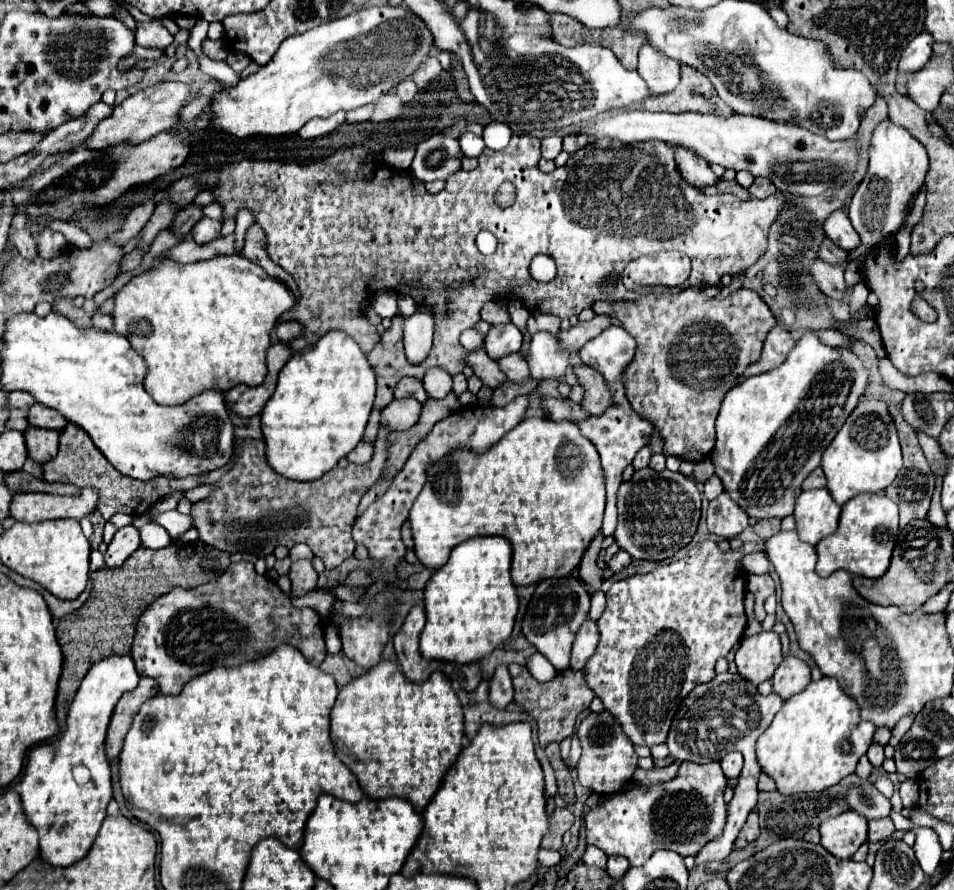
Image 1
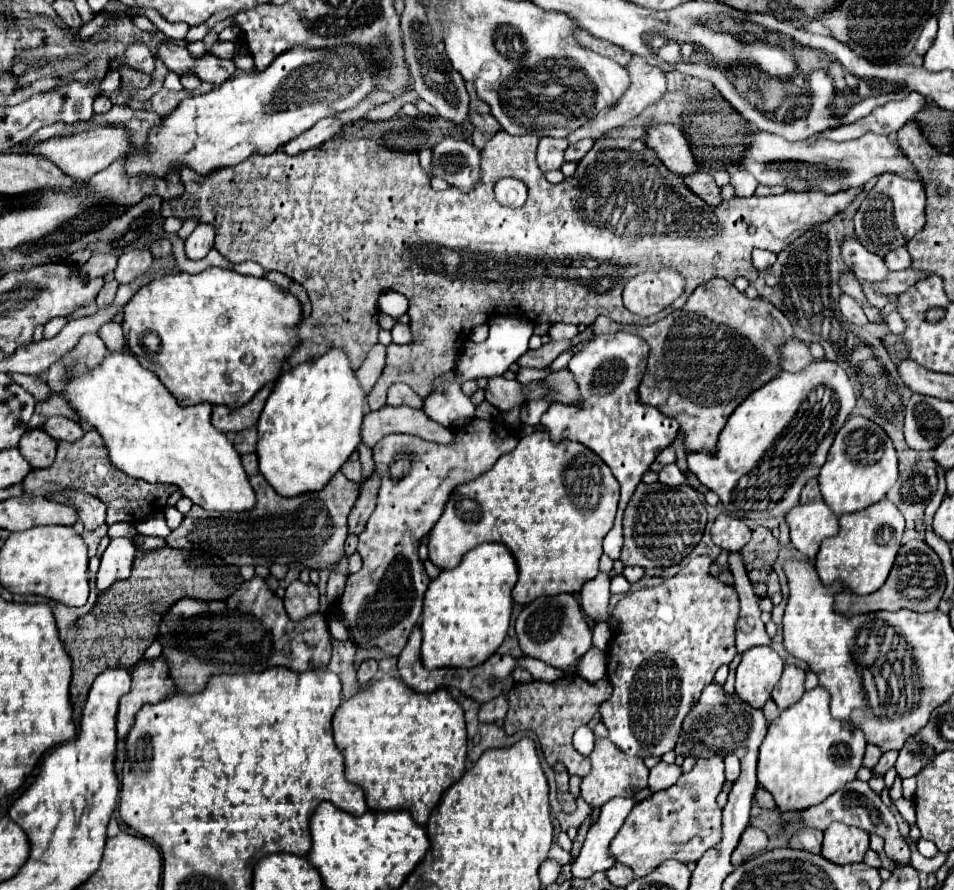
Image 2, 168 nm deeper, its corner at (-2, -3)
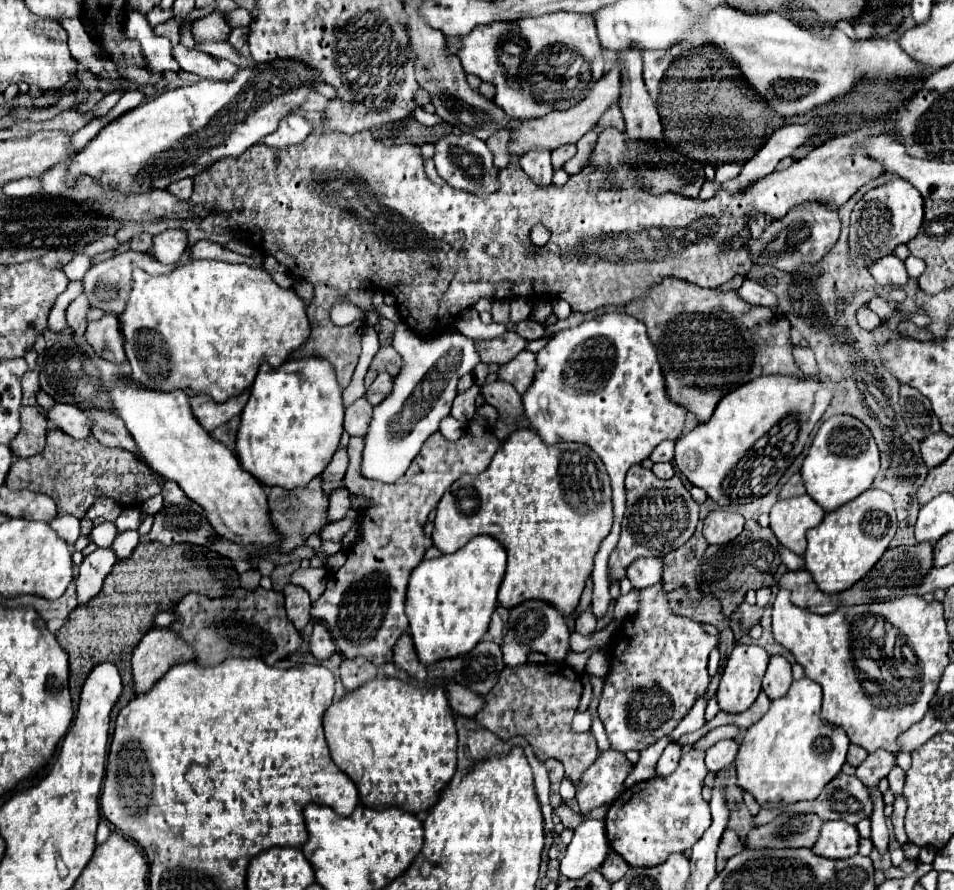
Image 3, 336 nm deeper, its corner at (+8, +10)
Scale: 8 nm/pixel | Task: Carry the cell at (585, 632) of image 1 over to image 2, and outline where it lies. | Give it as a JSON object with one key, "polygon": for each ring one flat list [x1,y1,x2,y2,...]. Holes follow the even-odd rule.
{"polygon":[[590,647,578,663,578,675,586,681,598,681,606,677,606,653,598,647]]}

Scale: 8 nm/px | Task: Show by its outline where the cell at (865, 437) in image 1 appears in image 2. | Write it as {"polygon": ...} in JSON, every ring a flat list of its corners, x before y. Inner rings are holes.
{"polygon":[[850,417,838,431,824,467,820,469,818,481,824,501,840,517,866,509,868,505,884,499,888,489,898,479,898,455,888,433,880,425,866,417]]}

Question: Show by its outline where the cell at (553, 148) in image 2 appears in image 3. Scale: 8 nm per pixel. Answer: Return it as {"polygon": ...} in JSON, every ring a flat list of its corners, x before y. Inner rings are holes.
{"polygon":[[534,150,528,152,524,158,520,158,522,170,532,178,534,184,546,188,552,184,552,164,550,164,550,152,544,150]]}

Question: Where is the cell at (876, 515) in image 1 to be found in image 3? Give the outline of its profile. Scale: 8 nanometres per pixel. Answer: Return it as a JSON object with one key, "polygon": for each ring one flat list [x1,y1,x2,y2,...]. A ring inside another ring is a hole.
{"polygon":[[870,488,852,502,826,514,816,528,810,528,806,532,806,570,810,570,816,586,822,592,842,592,860,578,864,578,864,574,880,560,896,534,896,526,898,520,890,494]]}

